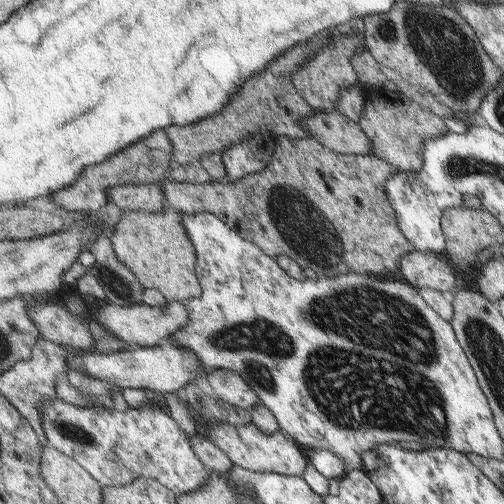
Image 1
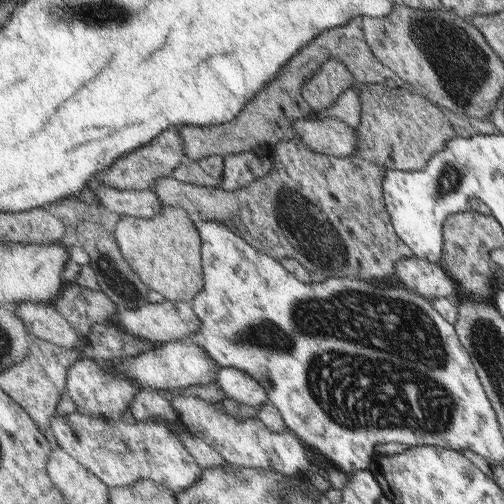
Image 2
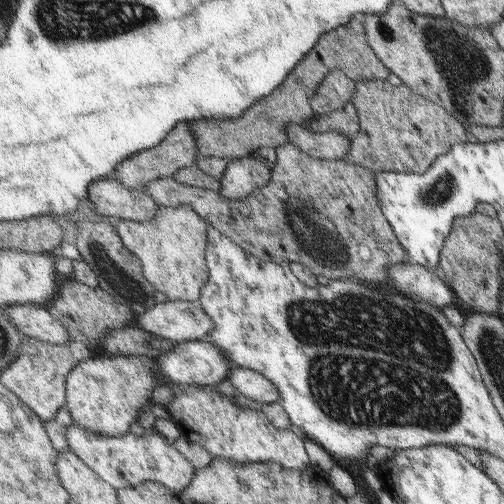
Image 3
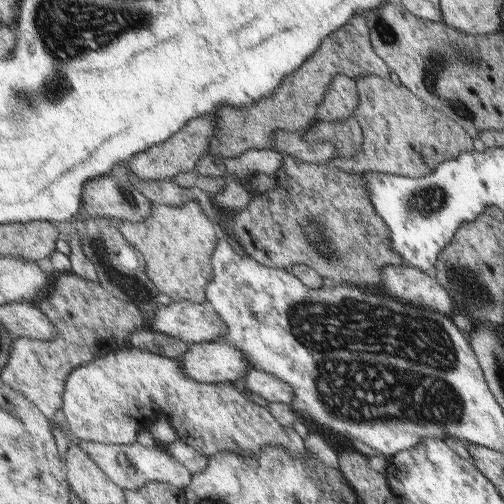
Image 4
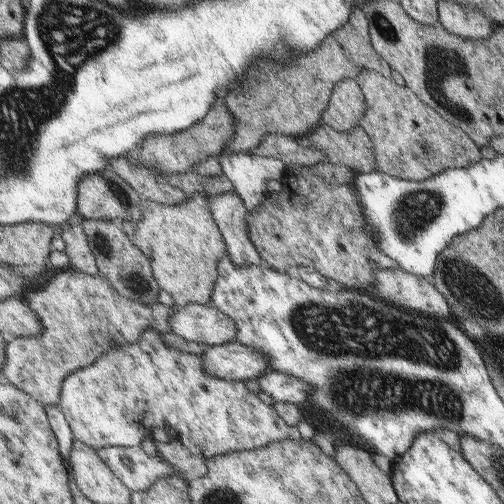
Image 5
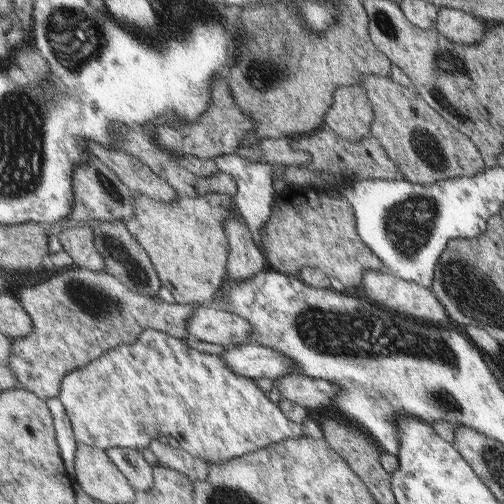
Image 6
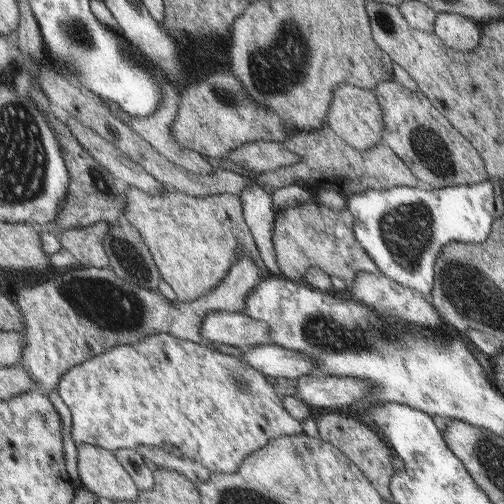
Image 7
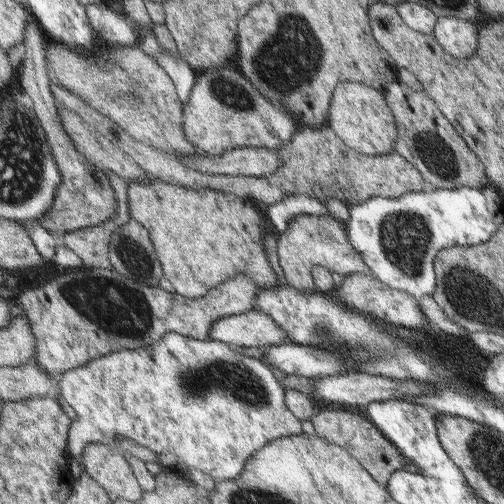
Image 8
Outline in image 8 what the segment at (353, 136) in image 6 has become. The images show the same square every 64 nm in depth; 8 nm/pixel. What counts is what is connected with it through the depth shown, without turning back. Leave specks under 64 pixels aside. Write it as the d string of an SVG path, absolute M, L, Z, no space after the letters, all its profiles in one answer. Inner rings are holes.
M343 82L335 86L331 102L329 102L329 114L327 114L327 126L343 138L345 146L355 148L355 152L363 154L385 154L391 148L391 142L395 138L393 130L393 114L387 108L387 102L383 100L381 90L373 90L369 86L361 86L355 82Z

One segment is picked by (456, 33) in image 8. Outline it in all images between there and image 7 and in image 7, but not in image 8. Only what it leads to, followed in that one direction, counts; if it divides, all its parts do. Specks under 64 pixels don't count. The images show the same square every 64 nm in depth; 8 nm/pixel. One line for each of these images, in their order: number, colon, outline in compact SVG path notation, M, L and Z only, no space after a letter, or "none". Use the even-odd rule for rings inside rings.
7: M437 12L435 16L435 36L443 40L443 44L459 52L477 48L481 38L481 28L483 28L481 24L459 14Z

